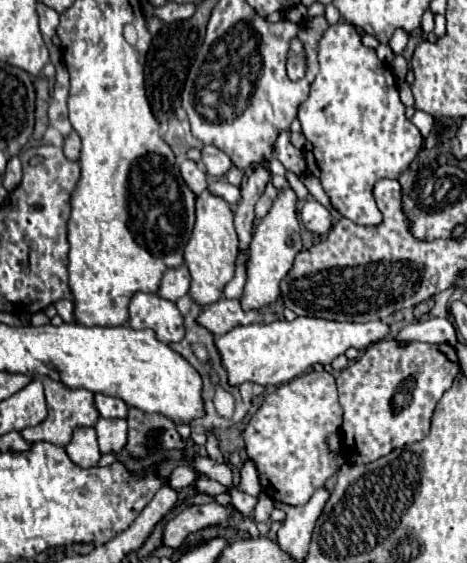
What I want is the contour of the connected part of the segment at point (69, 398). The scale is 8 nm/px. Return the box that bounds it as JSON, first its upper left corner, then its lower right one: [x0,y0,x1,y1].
[22,377,100,447]

